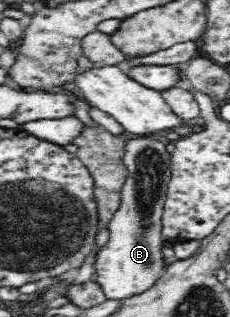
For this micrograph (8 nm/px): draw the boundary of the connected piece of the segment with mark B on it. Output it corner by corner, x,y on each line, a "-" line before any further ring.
127,136
125,165
128,176
121,190
121,201
108,223
109,240
96,255
95,275
92,278
104,292
107,300
122,300
151,290
165,273
162,215
166,189
171,177
171,155
161,141

